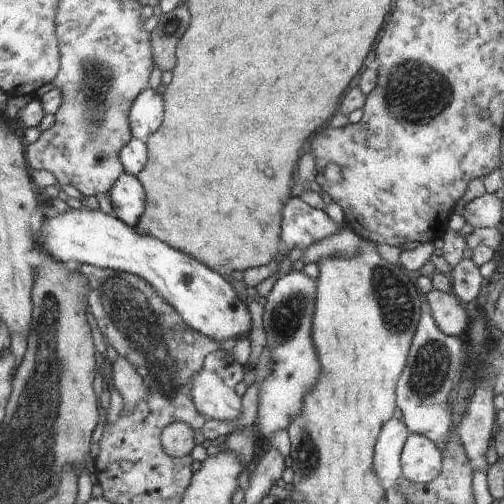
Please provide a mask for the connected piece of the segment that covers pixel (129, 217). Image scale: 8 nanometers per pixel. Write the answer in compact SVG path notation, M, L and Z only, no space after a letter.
M125 172L114 182L109 194L116 218L134 229L144 212L146 198L144 187L138 177Z

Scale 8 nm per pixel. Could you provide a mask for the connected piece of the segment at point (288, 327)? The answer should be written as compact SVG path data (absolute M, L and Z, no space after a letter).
M303 269L292 270L276 280L265 296L262 320L271 363L269 373L259 384L257 439L270 439L278 430L287 430L293 419L302 414L304 397L319 379L320 360L316 360L317 350L311 335L316 289L317 280L306 275Z

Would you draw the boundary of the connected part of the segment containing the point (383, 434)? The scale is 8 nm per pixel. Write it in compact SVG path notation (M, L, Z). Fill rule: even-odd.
M392 417L380 429L373 456L376 471L385 490L394 487L401 474L401 452L411 432L400 419Z

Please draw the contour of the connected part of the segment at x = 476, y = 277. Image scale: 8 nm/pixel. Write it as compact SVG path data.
M463 258L450 272L452 292L461 304L472 302L484 284L479 266L472 260Z

